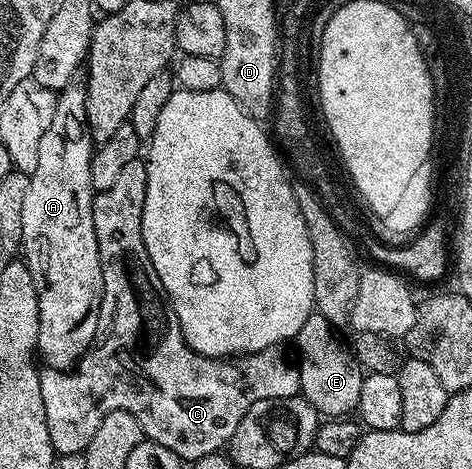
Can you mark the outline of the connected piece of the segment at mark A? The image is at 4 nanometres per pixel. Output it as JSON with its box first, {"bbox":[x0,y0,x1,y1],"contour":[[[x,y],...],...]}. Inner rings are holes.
{"bbox":[20,83,105,371],"contour":[[[74,83],[57,93],[55,116],[51,119],[51,127],[47,127],[47,132],[39,142],[39,159],[35,162],[35,171],[28,174],[29,190],[23,198],[20,252],[25,265],[31,271],[31,279],[35,283],[39,299],[39,357],[42,362],[45,360],[44,364],[51,369],[68,371],[74,368],[77,362],[94,348],[98,340],[101,300],[105,292],[101,256],[93,222],[95,190],[91,183],[91,167],[94,152],[95,142],[87,123],[85,86]]]}

